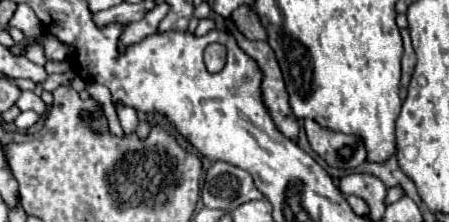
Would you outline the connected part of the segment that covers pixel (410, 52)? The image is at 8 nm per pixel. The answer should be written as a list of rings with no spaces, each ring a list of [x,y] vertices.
[[[400,29],[400,35],[402,35],[402,41],[404,41],[404,57],[402,57],[402,81],[400,81],[400,87],[402,87],[402,97],[408,89],[408,83],[410,83],[410,77],[412,77],[412,71],[414,71],[414,65],[416,65],[416,55],[414,55],[414,49],[412,49],[412,43],[410,43],[410,33],[408,29]]]

